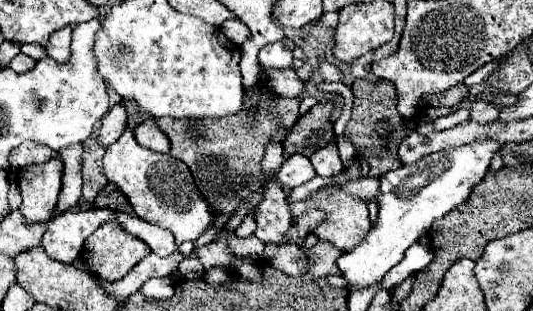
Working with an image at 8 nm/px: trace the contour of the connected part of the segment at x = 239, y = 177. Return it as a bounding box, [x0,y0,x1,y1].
[156,81,300,249]

